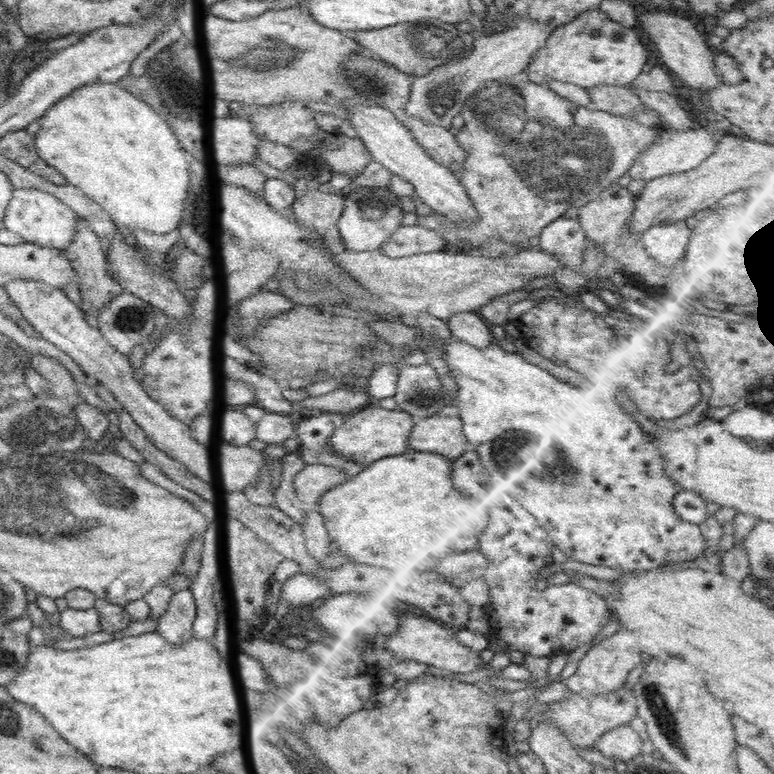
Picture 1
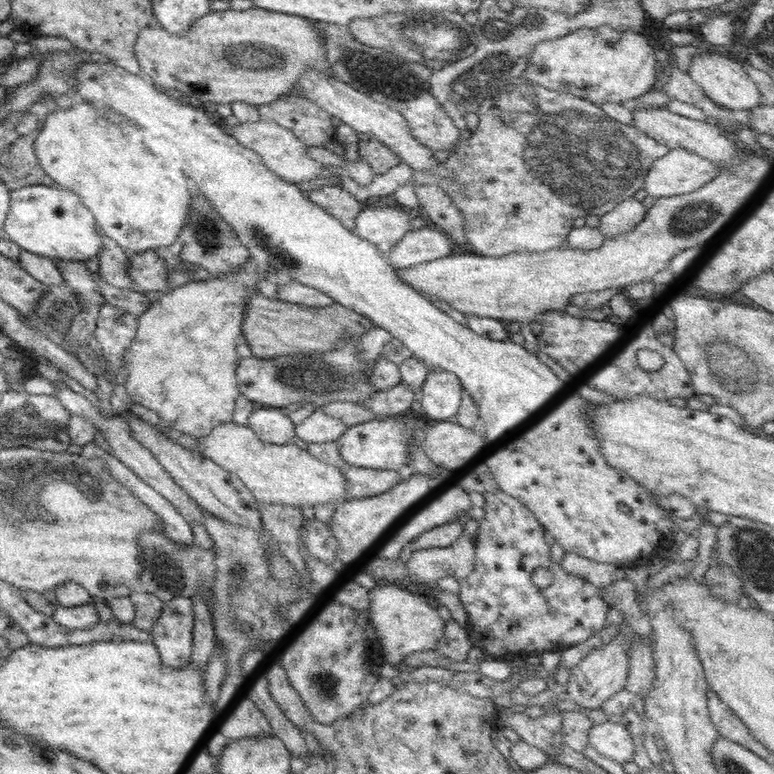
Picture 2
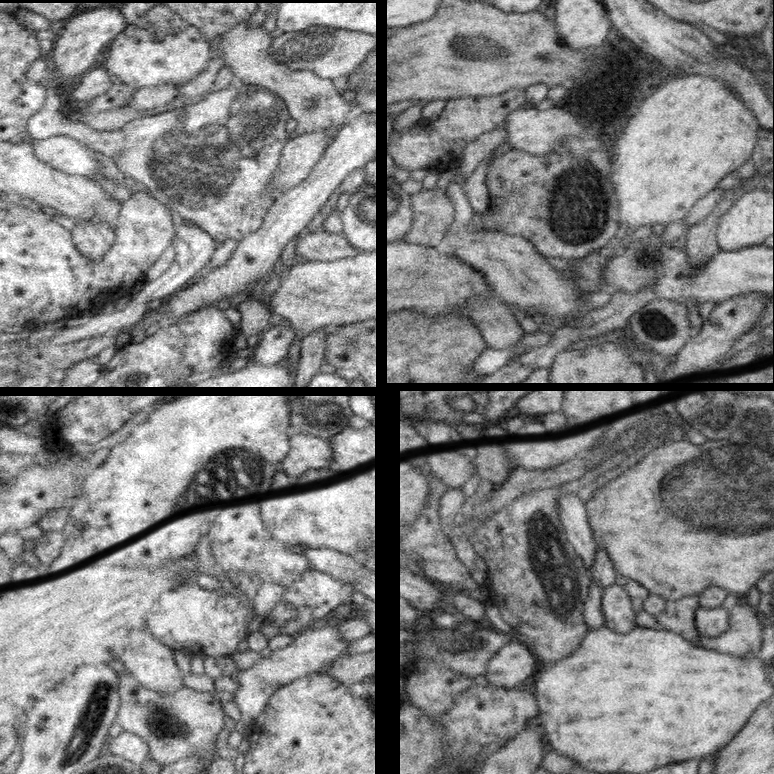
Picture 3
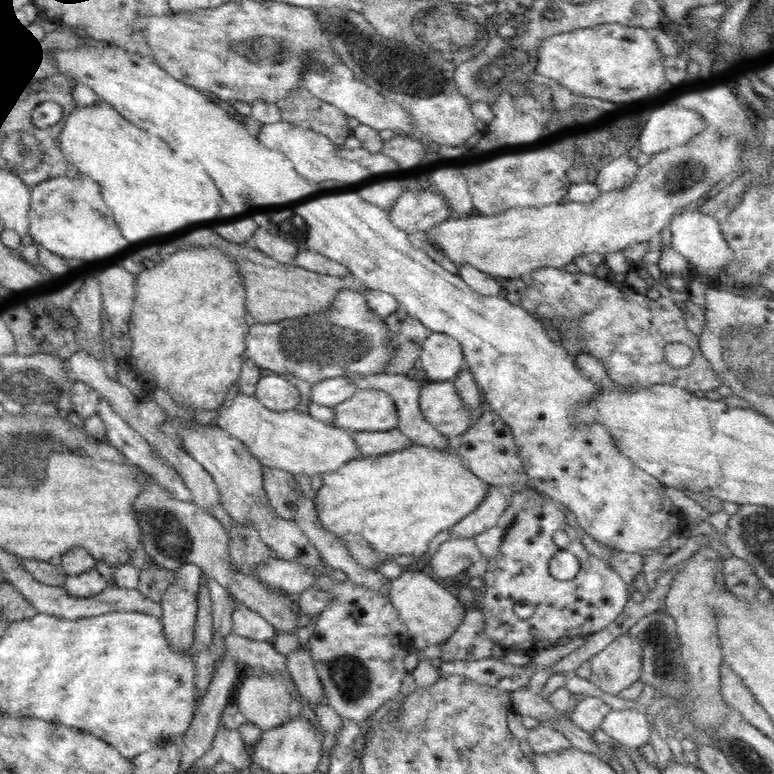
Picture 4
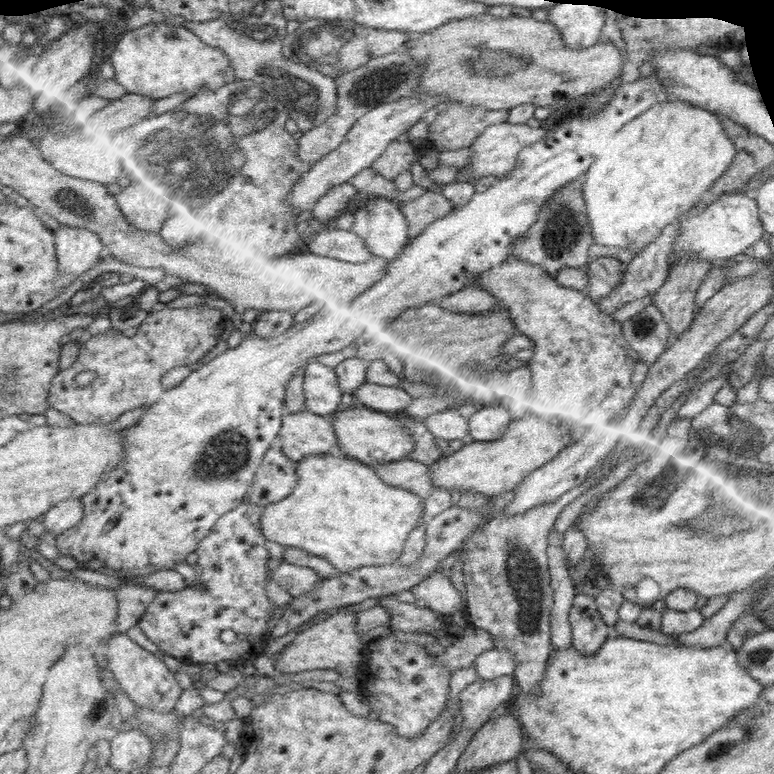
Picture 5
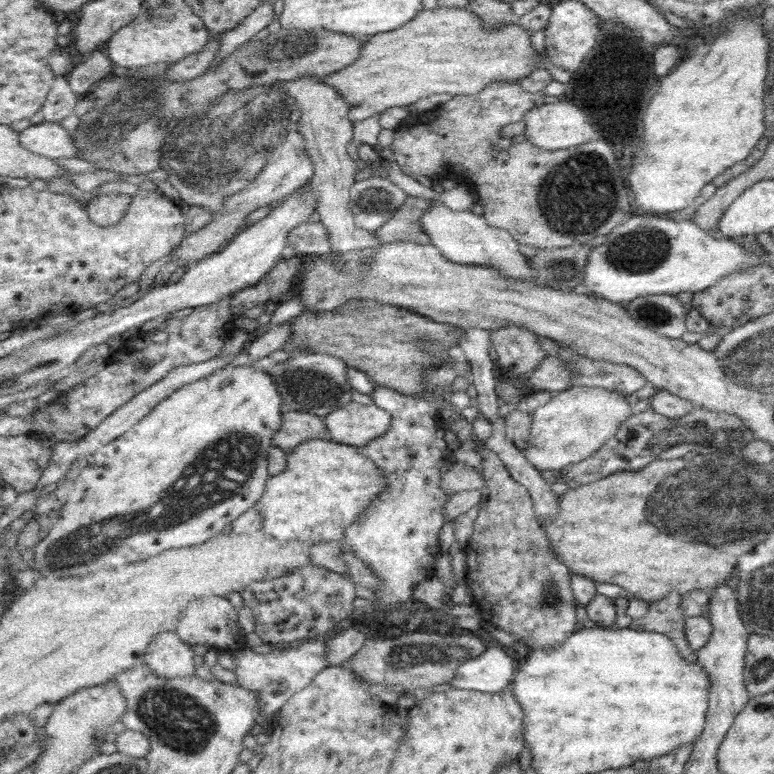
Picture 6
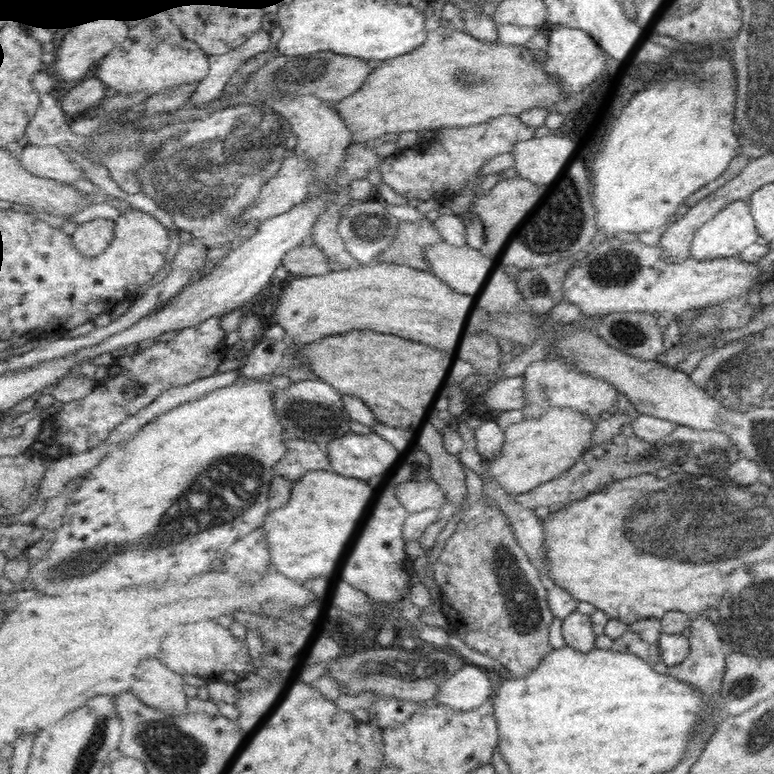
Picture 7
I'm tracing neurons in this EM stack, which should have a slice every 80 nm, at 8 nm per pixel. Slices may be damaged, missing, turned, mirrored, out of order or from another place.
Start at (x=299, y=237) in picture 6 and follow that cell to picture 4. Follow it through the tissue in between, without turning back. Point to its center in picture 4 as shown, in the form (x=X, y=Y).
(x=413, y=212)

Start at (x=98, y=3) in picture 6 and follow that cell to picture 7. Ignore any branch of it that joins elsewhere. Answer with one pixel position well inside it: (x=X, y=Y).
(x=89, y=41)

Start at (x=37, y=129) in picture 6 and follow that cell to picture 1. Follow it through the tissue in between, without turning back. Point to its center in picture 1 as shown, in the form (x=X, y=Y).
(x=676, y=151)

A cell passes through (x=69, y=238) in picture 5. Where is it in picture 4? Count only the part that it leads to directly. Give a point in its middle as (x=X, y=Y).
(x=698, y=237)

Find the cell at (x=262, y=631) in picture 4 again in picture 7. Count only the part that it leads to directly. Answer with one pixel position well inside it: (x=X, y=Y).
(x=469, y=688)

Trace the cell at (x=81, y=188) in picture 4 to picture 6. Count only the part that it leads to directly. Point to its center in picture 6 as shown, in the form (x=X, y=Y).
(x=758, y=209)

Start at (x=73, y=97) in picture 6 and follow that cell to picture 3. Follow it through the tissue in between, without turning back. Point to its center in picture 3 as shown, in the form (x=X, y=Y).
(x=214, y=162)

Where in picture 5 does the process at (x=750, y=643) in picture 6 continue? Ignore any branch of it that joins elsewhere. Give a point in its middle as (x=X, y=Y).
(x=770, y=657)

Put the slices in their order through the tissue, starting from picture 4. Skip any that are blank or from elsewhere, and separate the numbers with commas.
4, 2, 5, 1, 3, 7, 6

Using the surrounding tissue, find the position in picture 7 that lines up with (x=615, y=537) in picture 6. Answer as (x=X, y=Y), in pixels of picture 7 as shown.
(x=589, y=557)

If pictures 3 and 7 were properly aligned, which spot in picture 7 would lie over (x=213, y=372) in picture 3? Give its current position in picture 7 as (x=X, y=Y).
(x=210, y=381)

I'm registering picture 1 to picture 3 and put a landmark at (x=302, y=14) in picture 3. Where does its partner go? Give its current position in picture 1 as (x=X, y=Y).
(x=449, y=12)

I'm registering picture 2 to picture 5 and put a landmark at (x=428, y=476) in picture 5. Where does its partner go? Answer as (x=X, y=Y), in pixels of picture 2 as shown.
(x=336, y=483)

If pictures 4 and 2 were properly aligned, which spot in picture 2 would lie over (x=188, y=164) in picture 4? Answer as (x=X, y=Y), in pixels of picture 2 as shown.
(x=169, y=170)

